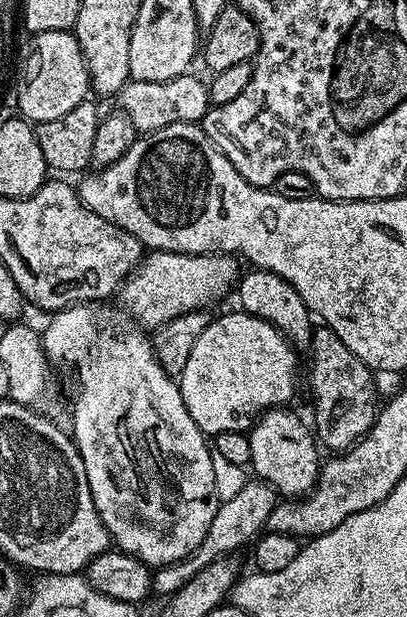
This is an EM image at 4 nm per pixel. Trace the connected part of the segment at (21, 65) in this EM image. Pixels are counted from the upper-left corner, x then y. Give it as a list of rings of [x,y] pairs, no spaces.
[[[48,30],[35,32],[29,37],[26,49],[18,60],[18,98],[16,98],[17,111],[27,121],[35,125],[50,122],[68,114],[72,106],[80,106],[80,102],[91,95],[90,71],[86,65],[84,54],[80,50],[80,42],[70,30]]]

